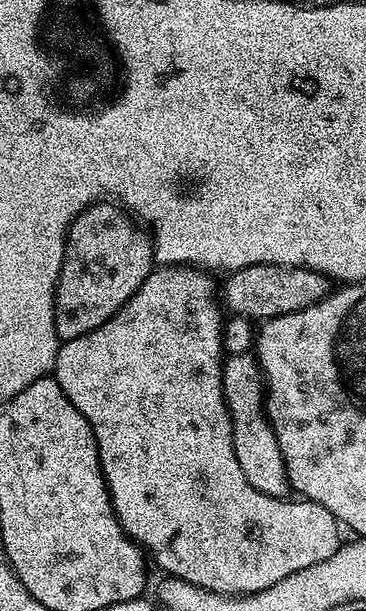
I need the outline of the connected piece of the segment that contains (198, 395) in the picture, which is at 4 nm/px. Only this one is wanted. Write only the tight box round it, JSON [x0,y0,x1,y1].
[54,266,342,594]

